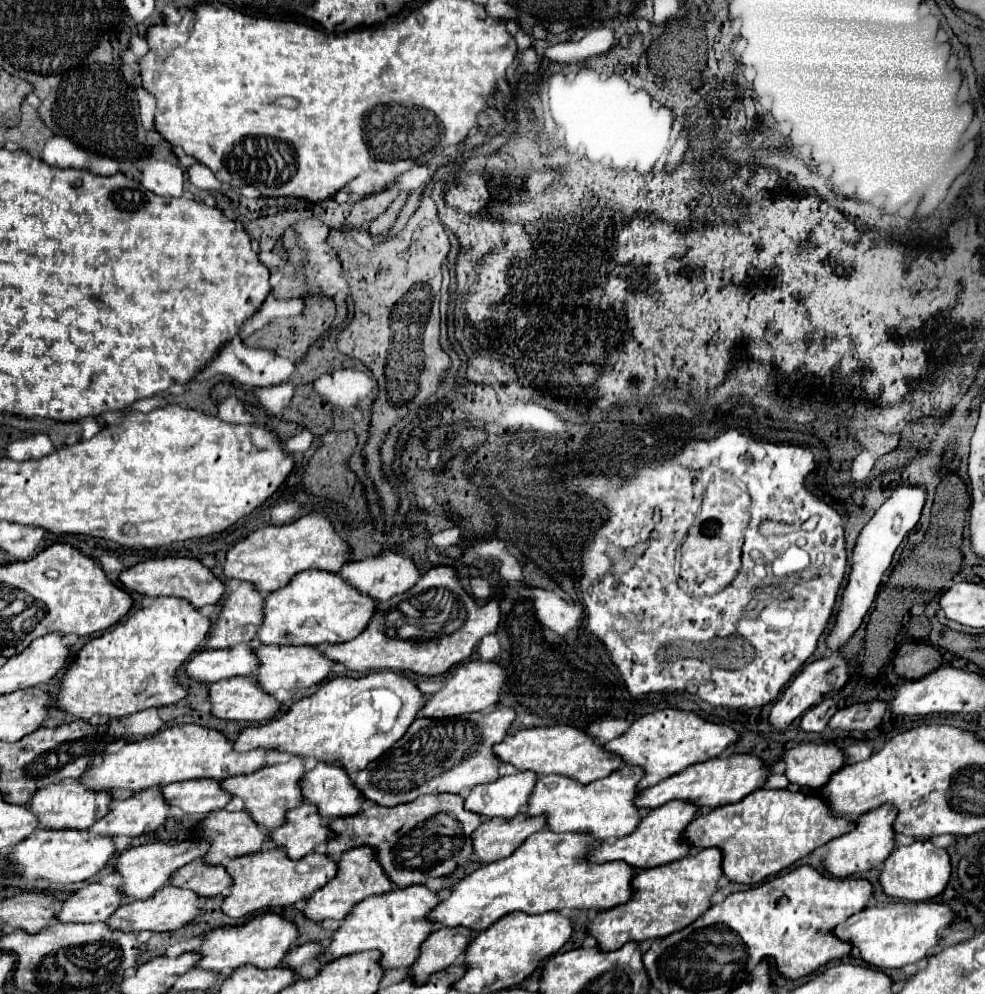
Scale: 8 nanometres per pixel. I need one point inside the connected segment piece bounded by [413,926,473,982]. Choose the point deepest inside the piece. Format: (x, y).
(444, 946)

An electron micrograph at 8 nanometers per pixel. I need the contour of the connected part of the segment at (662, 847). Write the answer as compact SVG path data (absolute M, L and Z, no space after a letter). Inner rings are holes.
M667 802L665 806L659 806L657 810L651 810L639 824L639 828L623 838L617 838L617 842L603 842L597 846L597 850L591 852L593 862L611 862L611 860L625 860L627 864L645 870L645 868L655 868L663 866L669 862L675 862L677 858L685 858L691 850L693 844L685 838L685 830L693 818L697 818L701 810L697 806L689 806L687 802Z

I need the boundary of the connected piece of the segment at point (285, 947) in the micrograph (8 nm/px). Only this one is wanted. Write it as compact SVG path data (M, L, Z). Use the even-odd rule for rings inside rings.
M263 912L243 924L211 930L207 934L207 942L199 948L203 960L197 966L211 972L231 972L243 964L253 964L259 968L275 968L283 962L285 954L295 946L297 938L299 938L299 928L293 920L289 920L283 914Z

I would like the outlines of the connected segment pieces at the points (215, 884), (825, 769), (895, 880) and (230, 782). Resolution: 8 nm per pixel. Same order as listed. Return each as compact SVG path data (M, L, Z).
M193 860L173 874L171 884L191 888L199 896L225 896L229 886L233 886L233 878L225 874L225 866L209 866L203 860Z
M811 742L799 744L783 754L787 764L787 778L795 786L807 786L811 790L819 790L825 782L829 782L829 774L833 770L841 770L847 764L847 756L841 746L829 742Z
M917 840L913 846L899 846L885 860L881 870L881 884L889 896L897 896L903 900L931 900L939 896L951 880L951 856L945 848L935 846L931 840Z
M291 756L289 762L265 766L261 770L255 770L251 774L241 774L237 778L227 778L221 782L225 790L229 790L233 796L243 798L245 808L251 812L255 822L263 826L265 830L275 830L285 820L285 810L291 810L293 806L301 806L303 794L301 794L301 778L305 776L305 758Z

